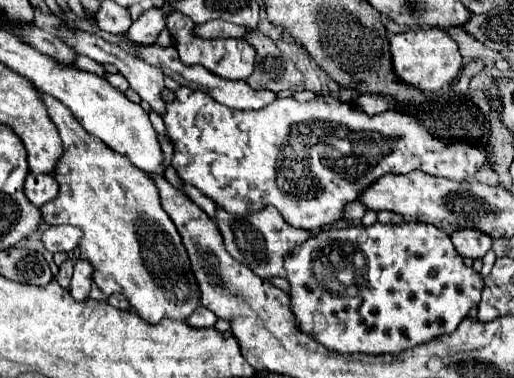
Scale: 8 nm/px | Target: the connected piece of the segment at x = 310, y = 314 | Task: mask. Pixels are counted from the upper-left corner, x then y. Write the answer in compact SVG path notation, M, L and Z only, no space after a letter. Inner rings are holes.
M403 221L399 225L373 223L371 227L347 227L347 229L331 229L319 231L317 237L305 241L295 249L291 257L285 261L287 281L291 283L291 307L297 317L299 329L303 333L313 333L319 343L337 353L401 353L425 341L431 341L439 335L453 333L455 327L467 317L469 309L481 301L483 277L475 273L471 267L465 267L463 257L455 251L451 237L437 229L435 225L425 225L417 221ZM331 245L347 245L353 253L363 255L363 267L339 267L337 273L345 279L339 283L327 279L319 279L315 275L315 263L327 261L327 247Z

